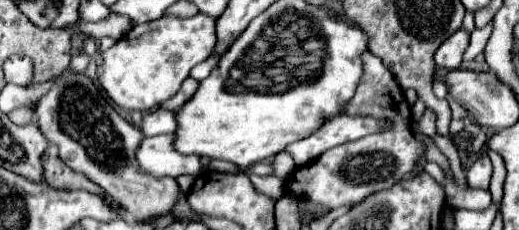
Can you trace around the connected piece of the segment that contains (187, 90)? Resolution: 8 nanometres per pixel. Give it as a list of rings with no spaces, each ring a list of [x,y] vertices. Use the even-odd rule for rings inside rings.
[[[189,77],[187,81],[183,81],[179,93],[171,101],[167,101],[167,105],[161,105],[161,107],[165,107],[165,109],[179,109],[179,107],[183,107],[195,95],[197,87],[199,87],[199,81],[195,81],[195,79]]]

